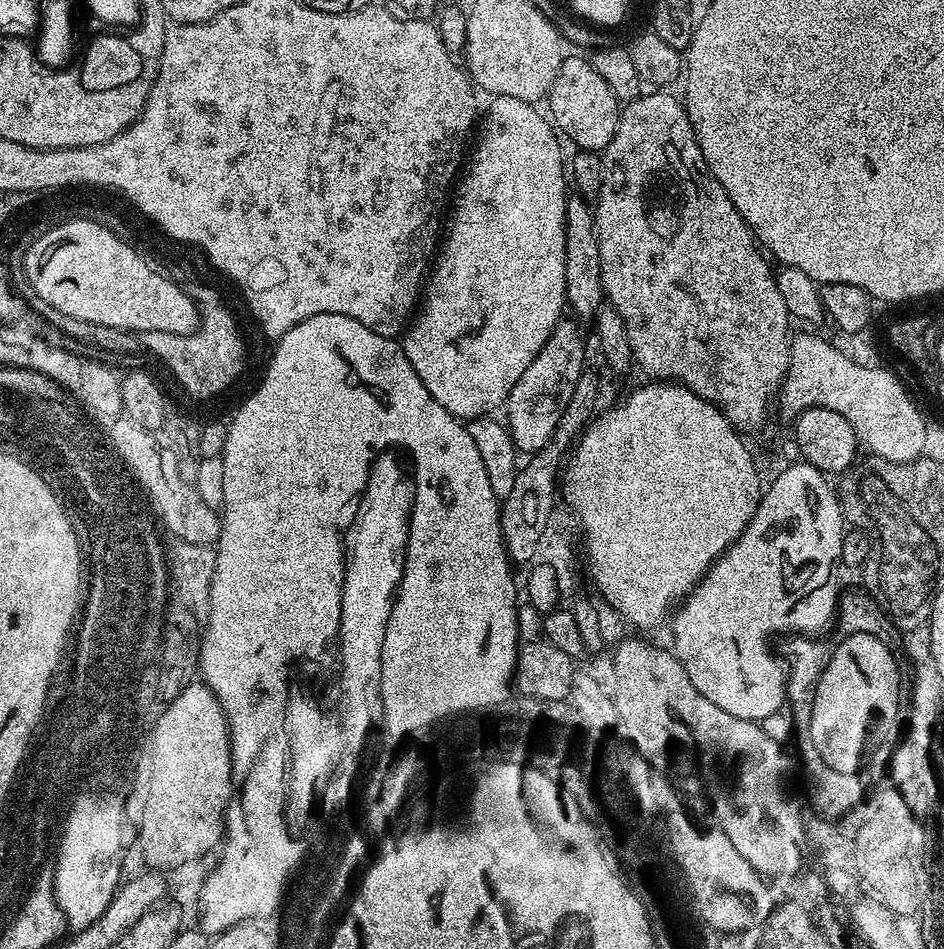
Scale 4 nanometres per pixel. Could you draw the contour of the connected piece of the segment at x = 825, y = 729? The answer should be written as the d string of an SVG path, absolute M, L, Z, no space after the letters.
M849 632L843 637L844 641L837 646L832 652L832 657L827 657L824 669L817 679L817 692L814 694L813 714L810 717L810 737L813 739L813 744L818 748L818 753L824 762L838 772L859 773L862 765L866 760L866 749L868 744L868 727L872 724L872 715L875 712L881 712L886 718L891 717L893 713L901 711L900 705L900 668L896 665L898 659L897 653L891 652L886 645L880 641L874 634L866 634L865 632Z

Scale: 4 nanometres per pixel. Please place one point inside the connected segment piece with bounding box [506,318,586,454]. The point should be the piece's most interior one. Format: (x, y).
(534, 406)

